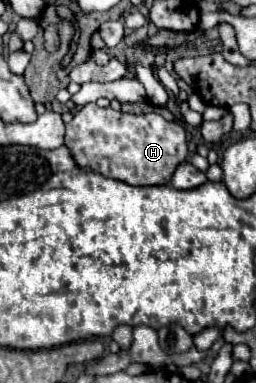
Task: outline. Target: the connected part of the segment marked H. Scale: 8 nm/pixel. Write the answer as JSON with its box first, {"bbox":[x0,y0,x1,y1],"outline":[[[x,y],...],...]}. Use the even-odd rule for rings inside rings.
{"bbox":[66,104,188,186],"outline":[[[86,104],[66,124],[66,148],[78,168],[98,172],[106,178],[122,180],[130,186],[164,186],[178,164],[188,158],[186,132],[180,124],[164,120],[160,114],[124,114],[112,108]]]}

